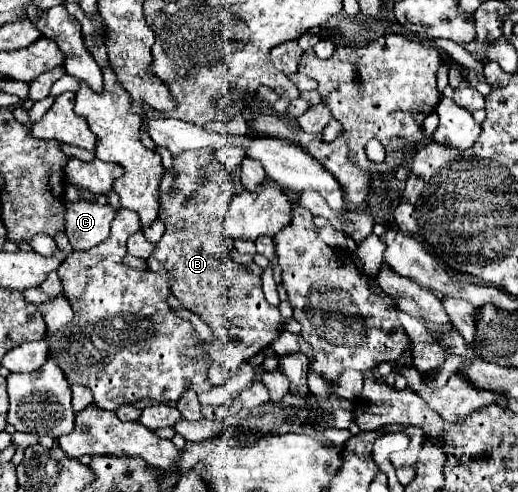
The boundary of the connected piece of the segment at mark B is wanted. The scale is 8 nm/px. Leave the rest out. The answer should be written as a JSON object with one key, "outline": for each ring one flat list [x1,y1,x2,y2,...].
{"outline":[[189,150,173,156,173,168,163,172,159,204,165,234,155,254,147,260,149,270,169,274,171,288,183,308,197,314,213,332,211,342,199,342,183,350,189,358,205,358,235,374,239,364,265,350,283,330,277,308,267,304,261,278,231,258,233,238,223,234,223,220,233,198,233,178,215,162,211,150]]}

